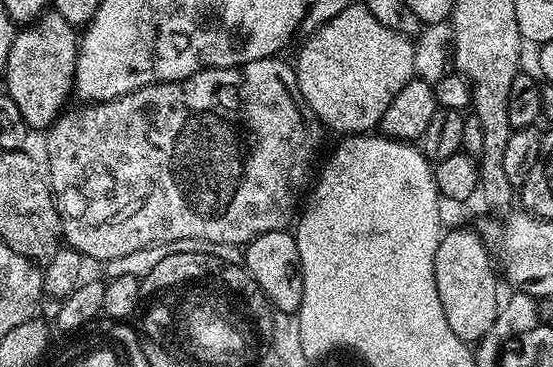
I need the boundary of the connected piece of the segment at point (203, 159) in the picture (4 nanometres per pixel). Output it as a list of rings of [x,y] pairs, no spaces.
[[[283,57],[249,61],[240,67],[207,67],[204,71],[172,83],[150,83],[147,87],[125,93],[108,103],[87,103],[80,111],[70,111],[60,115],[46,132],[48,135],[45,156],[49,173],[52,174],[52,193],[59,211],[60,229],[66,246],[72,247],[88,260],[99,259],[98,261],[125,257],[128,253],[137,253],[137,249],[142,247],[182,239],[246,245],[259,235],[290,228],[301,200],[312,186],[313,176],[317,171],[315,162],[319,159],[319,150],[323,147],[323,135],[325,136],[323,124],[319,122],[313,109],[309,109],[305,97],[301,97],[294,66],[288,60],[286,63]]]

